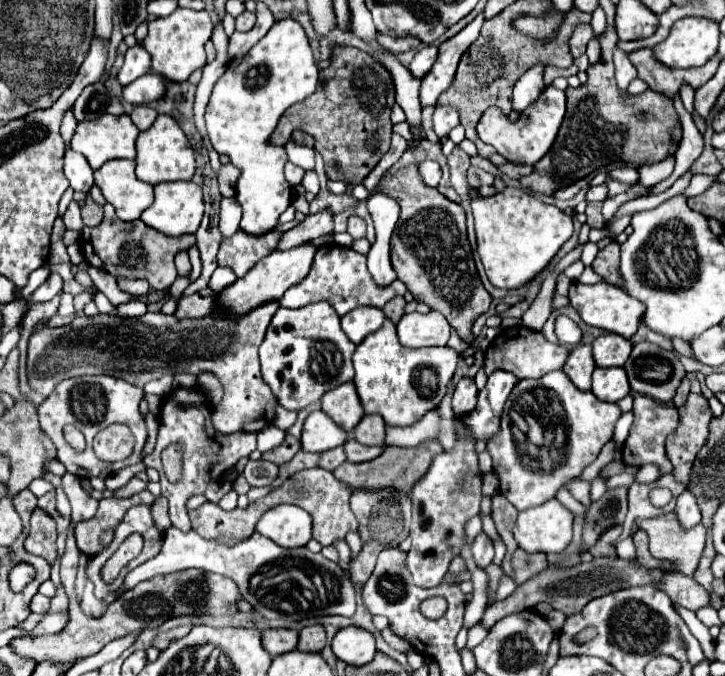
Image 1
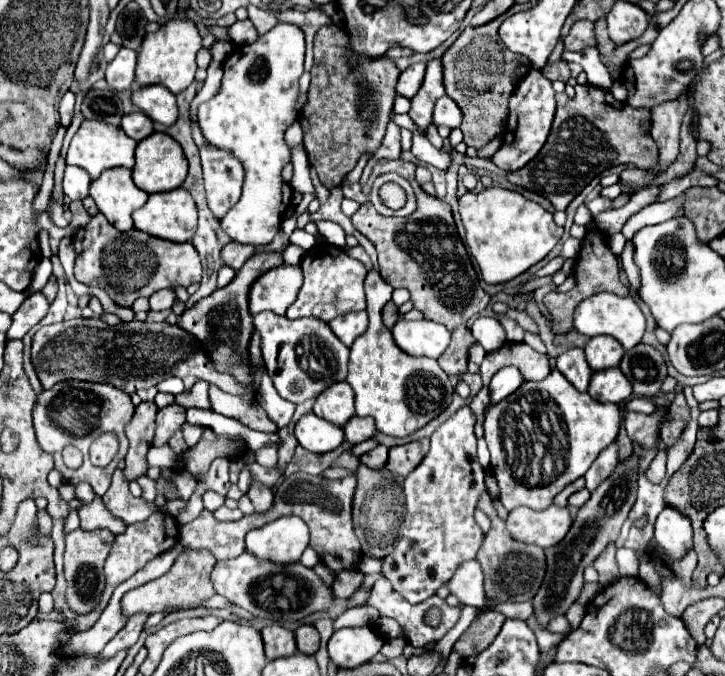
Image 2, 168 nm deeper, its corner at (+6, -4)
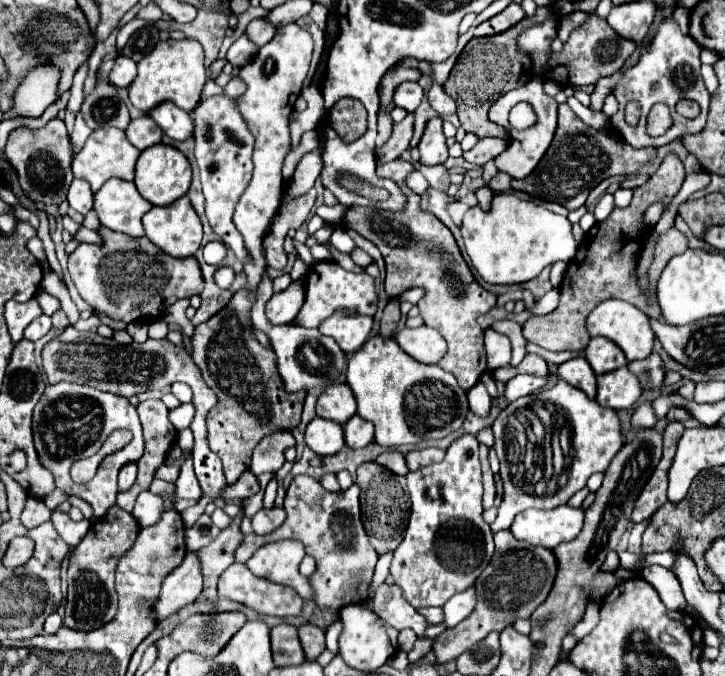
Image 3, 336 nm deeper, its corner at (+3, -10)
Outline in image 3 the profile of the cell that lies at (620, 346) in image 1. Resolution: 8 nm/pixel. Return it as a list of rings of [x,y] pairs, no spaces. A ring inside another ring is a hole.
[[[591,338],[589,346],[585,348],[585,358],[595,374],[613,372],[621,366],[627,366],[627,358],[623,350],[607,338]]]

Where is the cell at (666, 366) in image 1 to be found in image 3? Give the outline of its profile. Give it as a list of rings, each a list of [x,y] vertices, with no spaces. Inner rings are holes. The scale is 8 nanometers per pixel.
[[[651,354],[645,360],[635,360],[629,364],[629,370],[639,378],[641,386],[647,390],[655,390],[661,388],[663,378],[665,378],[665,366],[659,354]]]

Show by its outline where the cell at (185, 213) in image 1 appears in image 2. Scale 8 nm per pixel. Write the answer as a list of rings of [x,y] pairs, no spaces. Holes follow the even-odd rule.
[[[184,188],[150,194],[148,202],[134,212],[134,226],[138,230],[172,242],[190,242],[196,224],[196,204]]]

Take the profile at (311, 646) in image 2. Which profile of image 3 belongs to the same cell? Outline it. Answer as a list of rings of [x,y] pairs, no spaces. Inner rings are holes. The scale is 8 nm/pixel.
[[[303,624],[299,628],[299,638],[307,660],[315,660],[325,650],[325,632],[315,624]]]

